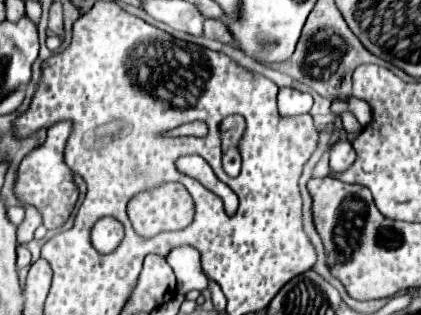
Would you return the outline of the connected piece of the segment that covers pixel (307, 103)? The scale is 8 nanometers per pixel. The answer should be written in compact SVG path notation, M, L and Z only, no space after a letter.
M280 88L278 92L278 112L280 116L300 116L310 112L312 106L312 96L298 92L298 90L290 90L290 88Z

